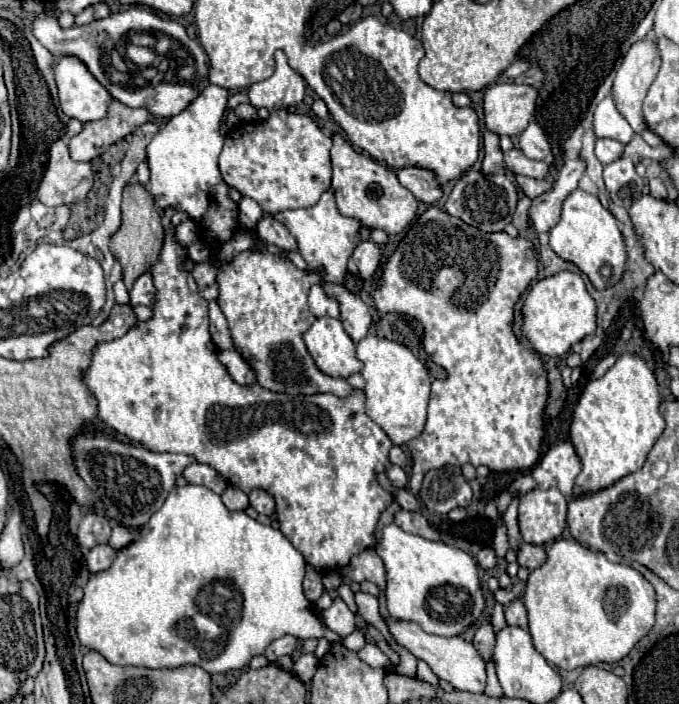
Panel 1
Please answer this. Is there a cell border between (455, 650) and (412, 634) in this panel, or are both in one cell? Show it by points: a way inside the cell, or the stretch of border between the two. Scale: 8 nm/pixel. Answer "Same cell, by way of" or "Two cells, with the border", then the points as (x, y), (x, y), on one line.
Same cell, by way of (433, 644)

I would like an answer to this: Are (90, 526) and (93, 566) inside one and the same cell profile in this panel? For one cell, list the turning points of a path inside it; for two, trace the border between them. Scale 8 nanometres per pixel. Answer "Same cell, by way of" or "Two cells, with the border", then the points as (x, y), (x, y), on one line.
Two cells, with the border (86, 552), (89, 552), (90, 550), (92, 550), (92, 548), (95, 548), (96, 546), (98, 546), (98, 544), (108, 543)

